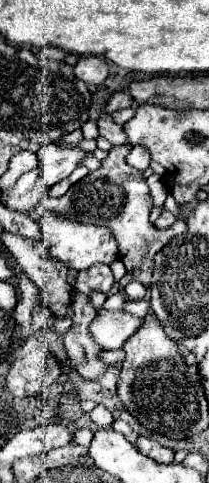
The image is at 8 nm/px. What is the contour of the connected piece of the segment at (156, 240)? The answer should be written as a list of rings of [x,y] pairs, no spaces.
[[[130,144],[124,146],[114,146],[108,152],[108,158],[102,160],[102,166],[94,172],[90,172],[86,178],[76,182],[64,196],[60,198],[44,198],[44,202],[34,208],[32,214],[28,214],[34,220],[40,220],[40,216],[46,212],[46,208],[68,216],[78,222],[90,222],[98,226],[106,226],[112,230],[118,250],[120,250],[120,260],[128,268],[128,274],[120,280],[120,286],[126,286],[130,280],[140,280],[144,286],[150,286],[152,280],[152,270],[154,270],[154,254],[170,242],[176,234],[184,234],[187,225],[183,220],[177,220],[170,228],[158,229],[154,224],[150,224],[150,208],[152,208],[152,198],[150,190],[146,184],[143,173],[132,166],[126,164],[124,156],[132,150]]]

